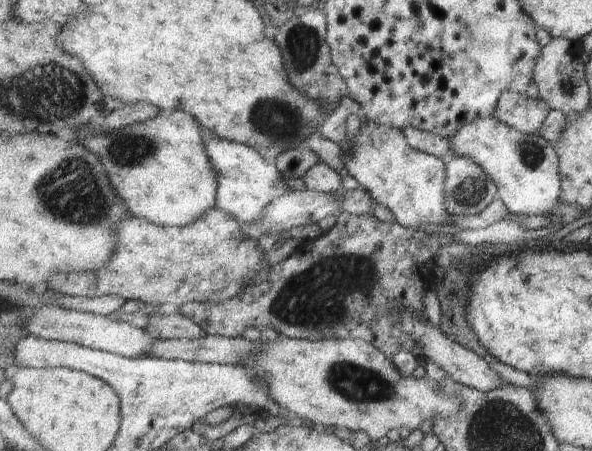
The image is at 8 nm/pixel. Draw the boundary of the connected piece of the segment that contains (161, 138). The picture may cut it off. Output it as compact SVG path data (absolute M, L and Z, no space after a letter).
M174 111L105 133L93 132L92 126L84 125L57 135L99 156L132 216L161 226L183 226L216 208L217 172L203 144L206 135L188 113Z

